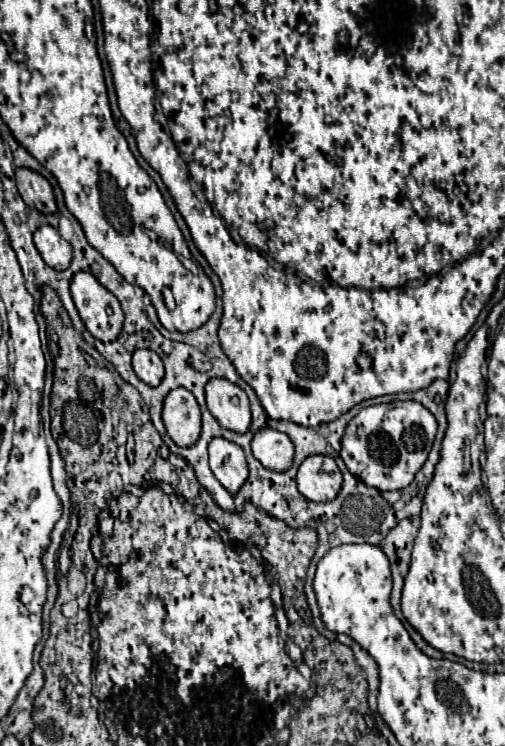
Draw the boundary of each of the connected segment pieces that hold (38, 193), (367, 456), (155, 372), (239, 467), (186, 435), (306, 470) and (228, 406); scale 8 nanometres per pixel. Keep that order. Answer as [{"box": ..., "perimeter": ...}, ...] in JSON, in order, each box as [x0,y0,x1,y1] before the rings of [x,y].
[{"box":[16,168,56,214],"perimeter":[[[26,168],[16,170],[16,184],[22,200],[42,214],[56,214],[56,198],[50,182]]]},{"box":[340,402,436,490],"perimeter":[[[390,402],[362,408],[348,424],[340,456],[346,468],[366,486],[402,490],[424,466],[436,436],[436,418],[420,402]]]},{"box":[132,350,164,386],"perimeter":[[[136,350],[132,356],[132,366],[136,376],[148,386],[158,386],[164,378],[164,364],[152,350]]]},{"box":[208,438,248,496],"perimeter":[[[214,438],[208,446],[210,468],[218,482],[234,496],[248,480],[248,464],[244,450],[224,438]]]},{"box":[162,388,200,448],"perimeter":[[[176,388],[166,396],[162,420],[168,436],[182,448],[196,444],[200,438],[200,406],[184,388]]]},{"box":[298,456,342,502],"perimeter":[[[308,456],[298,468],[298,490],[312,502],[330,502],[342,488],[342,472],[330,456]]]},{"box":[206,378,252,432],"perimeter":[[[212,378],[206,384],[206,404],[210,414],[218,420],[222,428],[232,432],[248,432],[252,414],[248,406],[248,396],[242,388],[224,378]]]}]

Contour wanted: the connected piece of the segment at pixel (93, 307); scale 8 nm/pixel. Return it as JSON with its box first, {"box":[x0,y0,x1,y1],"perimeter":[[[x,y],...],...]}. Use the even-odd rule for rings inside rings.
{"box":[70,272,124,342],"perimeter":[[[90,272],[74,274],[70,290],[88,332],[100,342],[116,340],[124,324],[124,312],[118,298],[108,292]]]}

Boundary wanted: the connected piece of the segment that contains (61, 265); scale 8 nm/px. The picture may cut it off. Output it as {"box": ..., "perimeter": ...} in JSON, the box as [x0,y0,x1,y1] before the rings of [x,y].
{"box":[34,226,72,270],"perimeter":[[[40,226],[34,234],[34,244],[44,258],[48,266],[54,270],[66,270],[72,262],[72,248],[70,244],[60,236],[58,228],[52,226]]]}

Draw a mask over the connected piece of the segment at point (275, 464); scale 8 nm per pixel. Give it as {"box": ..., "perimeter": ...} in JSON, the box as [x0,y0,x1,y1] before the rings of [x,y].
{"box":[252,428,294,472],"perimeter":[[[264,428],[252,438],[252,454],[272,472],[286,472],[294,460],[294,444],[278,430]]]}

